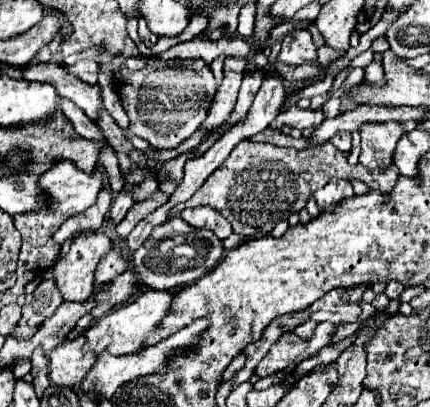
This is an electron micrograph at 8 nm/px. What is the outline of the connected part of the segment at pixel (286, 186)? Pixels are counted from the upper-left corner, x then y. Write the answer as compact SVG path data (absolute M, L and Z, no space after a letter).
M243 140L231 152L225 164L217 168L183 206L211 206L231 222L235 234L241 234L245 238L261 238L271 232L277 222L301 212L313 192L317 188L323 188L333 176L351 180L360 179L361 175L370 173L373 180L369 189L379 190L387 202L389 192L399 178L399 170L395 164L392 163L386 170L365 171L361 164L351 166L347 160L348 155L349 152L346 154L337 150L331 142L325 142L325 146L295 150Z

